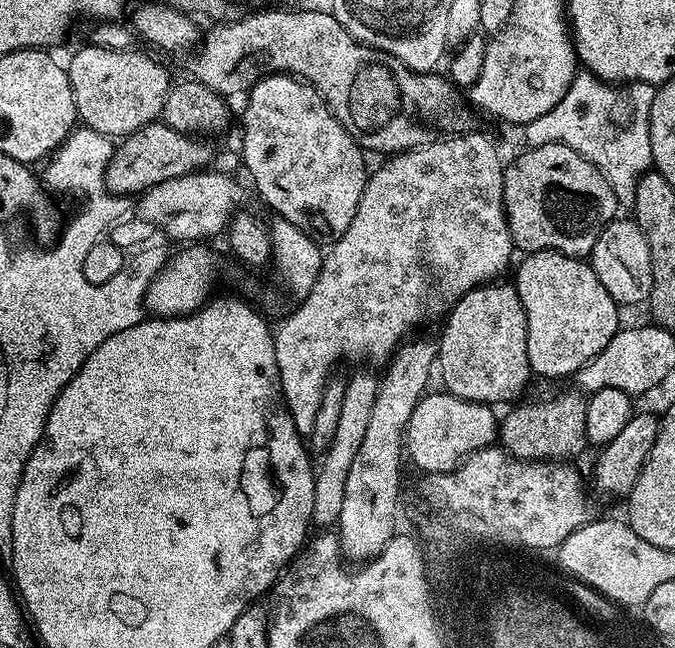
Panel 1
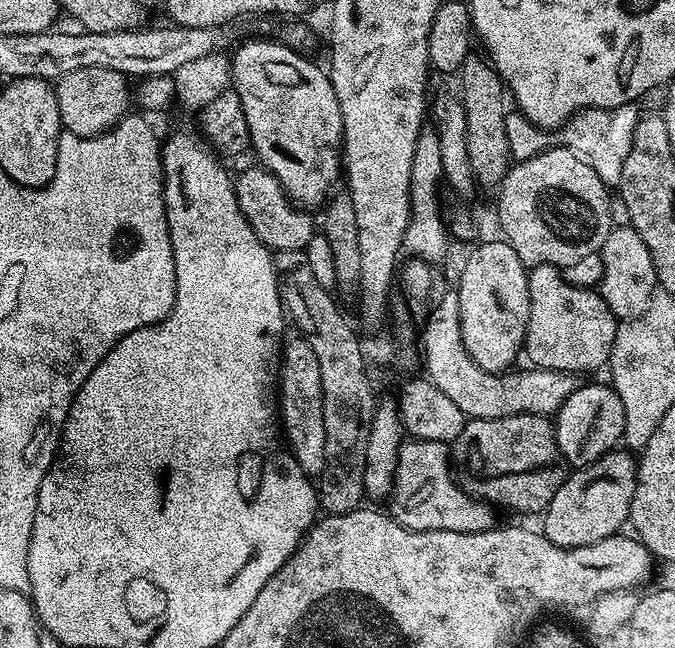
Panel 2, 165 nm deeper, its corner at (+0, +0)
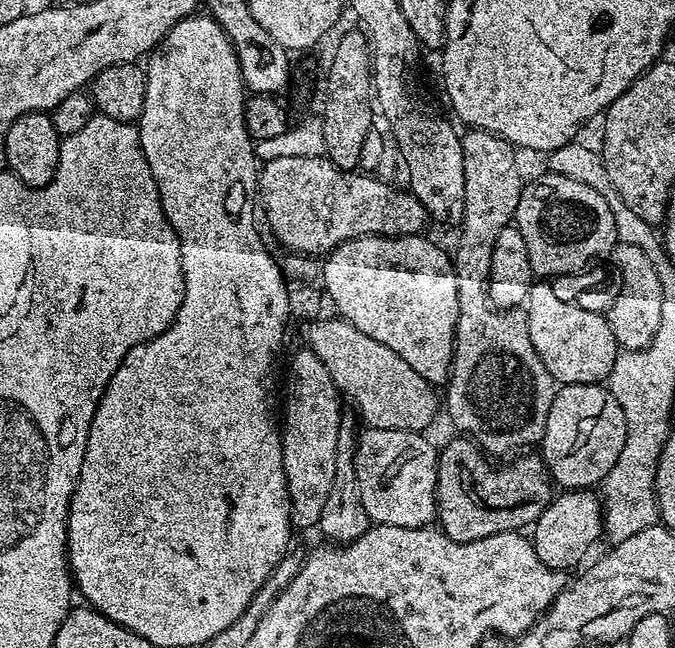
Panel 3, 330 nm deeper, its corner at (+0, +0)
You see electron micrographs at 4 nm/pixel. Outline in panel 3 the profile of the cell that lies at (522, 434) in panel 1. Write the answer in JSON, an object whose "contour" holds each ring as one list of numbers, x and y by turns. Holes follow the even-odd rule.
{"contour":[[463,434,455,438,457,440,439,449,436,462,439,531,454,542,465,544,478,538,490,538,490,534,499,532,520,532,535,524,554,499,554,481,543,459,539,455,520,454,492,468,493,461,476,441]]}

